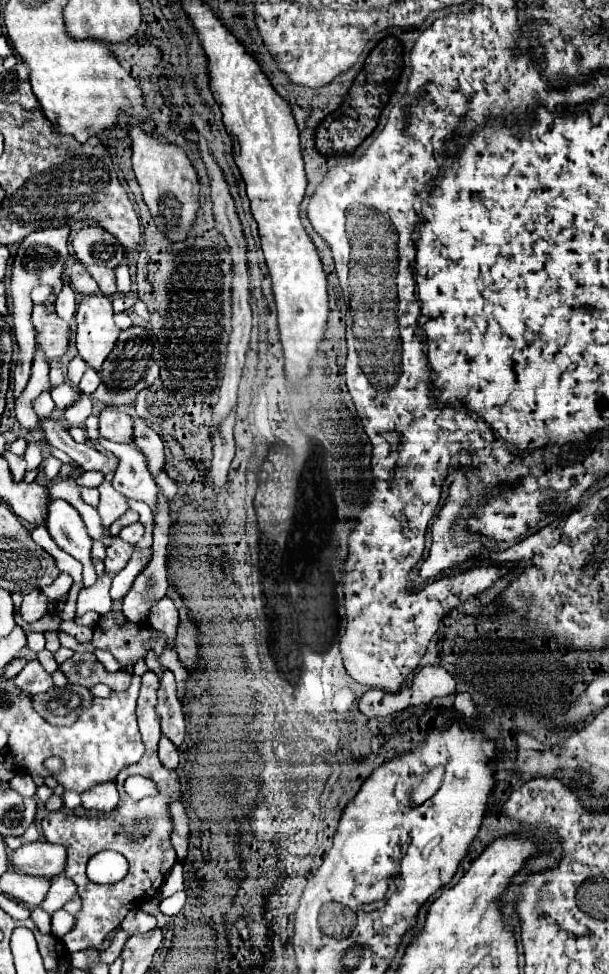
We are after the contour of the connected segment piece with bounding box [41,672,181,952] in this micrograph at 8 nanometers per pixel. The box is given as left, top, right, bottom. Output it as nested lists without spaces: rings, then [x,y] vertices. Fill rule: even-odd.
[[[155,672],[143,674],[143,686],[141,686],[141,694],[137,700],[137,720],[139,720],[139,728],[143,728],[145,754],[135,766],[129,766],[127,770],[123,770],[119,774],[119,778],[115,778],[115,784],[117,784],[117,790],[121,796],[119,806],[115,810],[111,810],[111,814],[87,812],[85,816],[75,816],[69,812],[49,812],[47,818],[43,818],[43,822],[41,822],[45,838],[49,842],[63,844],[67,848],[65,876],[75,882],[77,892],[83,900],[81,910],[75,914],[75,926],[63,936],[63,944],[65,944],[67,952],[79,952],[85,948],[101,946],[103,938],[121,926],[121,922],[129,910],[141,908],[147,900],[151,900],[159,892],[161,884],[165,882],[165,876],[177,862],[175,848],[171,846],[169,804],[171,804],[171,798],[181,800],[181,786],[179,786],[177,772],[167,770],[157,758],[157,742],[161,736],[159,716],[155,714],[157,688],[159,688],[157,674]],[[133,774],[143,774],[145,778],[153,780],[157,786],[157,794],[143,798],[139,802],[133,802],[127,796],[127,792],[123,790],[123,782]],[[101,850],[115,850],[127,858],[129,872],[121,882],[95,884],[87,878],[87,874],[85,874],[87,862],[91,856],[95,856]]]

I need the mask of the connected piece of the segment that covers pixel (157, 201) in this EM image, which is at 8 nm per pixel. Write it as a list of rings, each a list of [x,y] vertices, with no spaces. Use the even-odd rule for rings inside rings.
[[[139,126],[129,128],[129,138],[133,146],[133,172],[141,186],[143,200],[151,212],[151,218],[155,226],[171,242],[181,242],[183,238],[187,238],[189,230],[195,226],[195,218],[199,212],[197,172],[181,148],[153,140]]]

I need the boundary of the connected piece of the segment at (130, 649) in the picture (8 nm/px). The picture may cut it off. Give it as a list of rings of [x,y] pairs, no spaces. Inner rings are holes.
[[[115,602],[113,608],[100,616],[96,629],[94,629],[92,643],[99,650],[111,652],[121,664],[133,666],[137,660],[145,658],[147,652],[151,650],[151,644],[147,638],[155,634],[155,630],[127,622],[123,626],[117,624],[117,616],[121,614],[119,604]]]

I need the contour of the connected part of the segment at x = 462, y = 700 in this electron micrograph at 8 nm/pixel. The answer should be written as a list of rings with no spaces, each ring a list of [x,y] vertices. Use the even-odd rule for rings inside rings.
[[[467,692],[465,694],[457,694],[455,706],[463,716],[475,716],[475,712],[477,712],[477,708],[475,708],[475,704],[473,704],[473,700],[471,700],[471,696]]]

